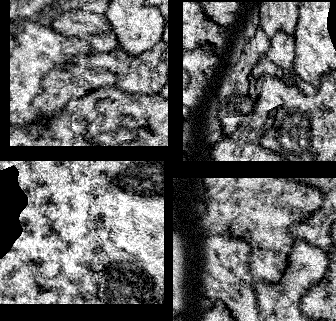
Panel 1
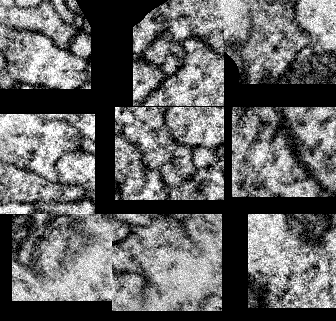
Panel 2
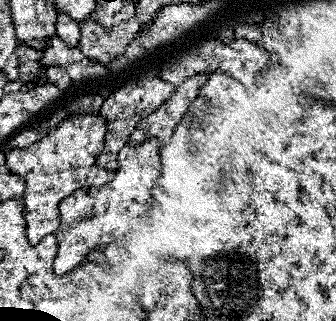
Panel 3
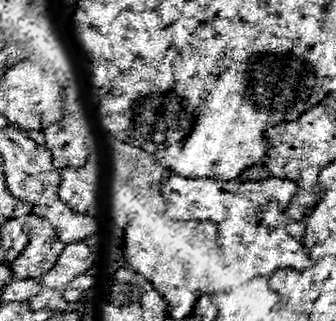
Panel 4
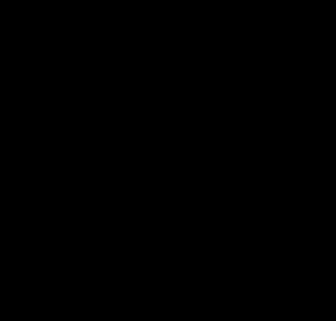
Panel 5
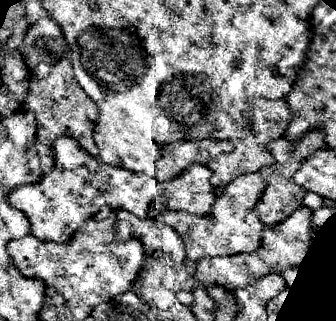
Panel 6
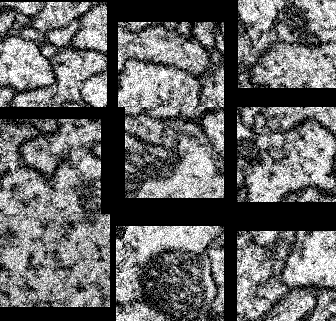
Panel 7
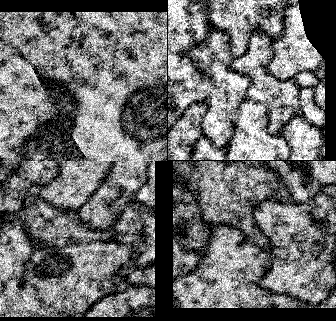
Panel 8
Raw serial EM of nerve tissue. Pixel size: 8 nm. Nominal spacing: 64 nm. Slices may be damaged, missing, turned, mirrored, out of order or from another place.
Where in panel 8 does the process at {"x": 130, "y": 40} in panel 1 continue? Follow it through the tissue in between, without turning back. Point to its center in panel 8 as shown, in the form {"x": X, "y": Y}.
{"x": 300, "y": 49}

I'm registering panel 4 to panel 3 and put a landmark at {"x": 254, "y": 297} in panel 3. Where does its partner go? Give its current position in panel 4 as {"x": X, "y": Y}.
{"x": 293, "y": 55}

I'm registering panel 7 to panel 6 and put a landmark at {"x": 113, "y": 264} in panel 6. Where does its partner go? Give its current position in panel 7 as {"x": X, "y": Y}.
{"x": 282, "y": 77}

